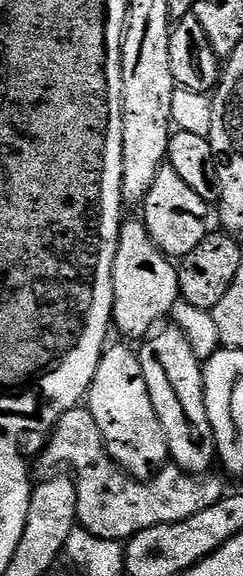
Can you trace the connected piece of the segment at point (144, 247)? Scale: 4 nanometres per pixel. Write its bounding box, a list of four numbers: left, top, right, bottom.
[112,218,181,341]

